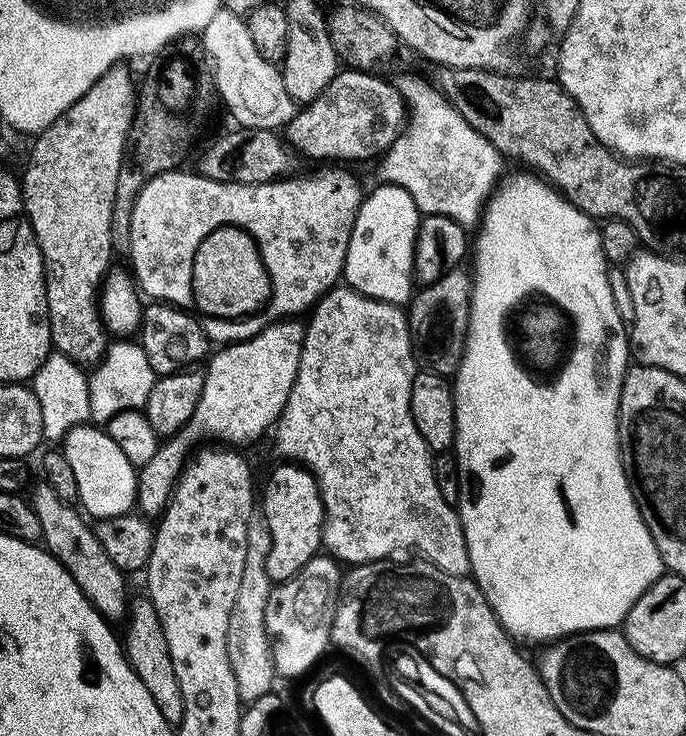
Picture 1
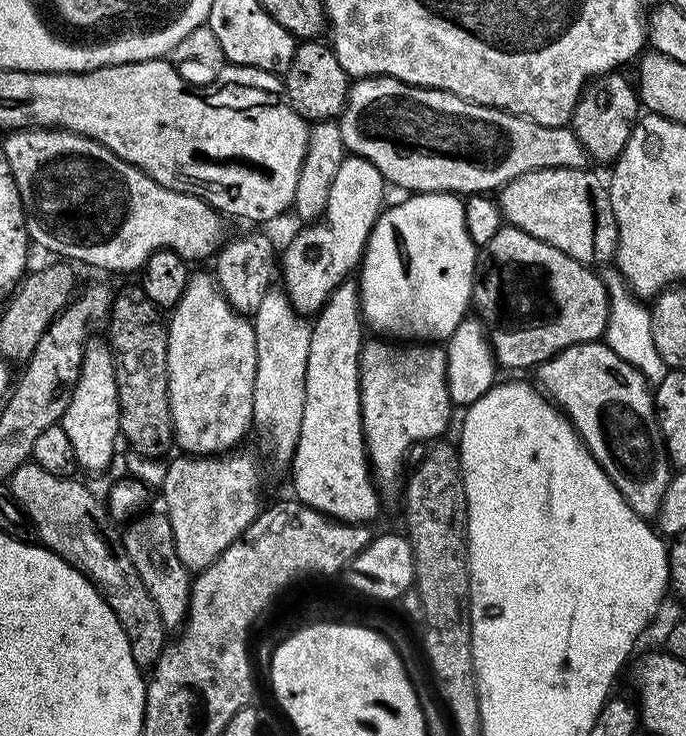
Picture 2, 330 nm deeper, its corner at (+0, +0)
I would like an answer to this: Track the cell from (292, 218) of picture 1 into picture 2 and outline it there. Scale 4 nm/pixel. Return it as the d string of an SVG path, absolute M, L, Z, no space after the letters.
M58 128L12 130L5 136L8 137L2 144L2 151L6 154L6 162L10 162L18 186L29 241L36 243L37 240L46 251L57 252L60 255L57 257L72 262L81 260L92 268L105 268L108 272L136 274L143 269L150 254L163 248L174 250L186 261L195 262L207 256L208 259L215 257L225 239L225 221L206 201L154 182L141 168L118 158L97 140Z

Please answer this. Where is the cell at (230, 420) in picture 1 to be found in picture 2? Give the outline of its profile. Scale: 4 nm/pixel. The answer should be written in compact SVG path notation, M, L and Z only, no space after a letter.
M345 155L342 166L338 166L338 174L334 174L334 186L330 186L330 198L323 216L301 227L304 229L282 248L278 260L282 280L284 276L282 290L297 312L319 312L336 287L359 269L376 219L386 207L384 188L386 181L378 166L361 156Z

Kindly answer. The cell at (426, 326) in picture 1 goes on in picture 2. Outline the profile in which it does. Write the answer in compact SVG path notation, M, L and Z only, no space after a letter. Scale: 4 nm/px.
M505 226L490 238L486 245L488 257L483 257L482 267L479 269L476 277L476 285L472 287L472 303L475 315L484 323L488 330L488 341L492 344L492 353L496 355L496 363L501 369L504 368L529 368L535 369L537 366L546 363L551 356L556 356L562 350L566 350L575 344L595 344L601 339L608 325L608 315L610 314L610 302L608 301L608 291L606 286L600 281L600 272L593 270L589 265L580 264L570 254L562 254L554 246L534 238L534 234L526 234L526 230L518 230L511 226Z

